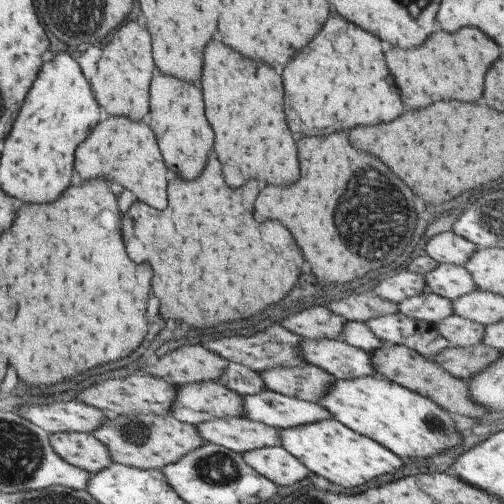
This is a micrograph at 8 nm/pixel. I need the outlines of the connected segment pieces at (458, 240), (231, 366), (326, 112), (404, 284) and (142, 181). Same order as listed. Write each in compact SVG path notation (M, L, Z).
M443 232L430 238L425 244L424 252L438 263L464 265L468 256L476 252L477 246L472 242L451 232Z
M231 361L228 362L228 368L222 372L222 377L218 378L217 382L243 396L258 394L266 389L260 373Z
M332 16L324 24L320 34L302 52L298 52L296 58L284 68L284 88L286 88L284 110L288 126L296 136L296 140L304 136L326 136L354 126L392 122L404 112L398 88L394 86L394 78L390 76L384 60L382 42L340 16Z
M402 270L394 276L387 276L380 282L371 281L368 291L384 298L384 300L400 303L404 298L411 298L427 292L427 289L426 284L424 284L424 277Z
M106 118L94 128L90 138L78 146L74 166L84 180L104 176L108 182L118 182L122 188L130 190L140 202L146 202L152 208L164 210L168 206L168 172L162 162L156 138L146 124L138 124L128 118Z

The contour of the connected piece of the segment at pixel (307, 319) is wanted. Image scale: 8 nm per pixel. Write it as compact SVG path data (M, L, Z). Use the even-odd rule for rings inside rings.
M311 306L284 320L278 324L289 332L298 334L310 340L338 339L346 326L345 318L334 314L328 307Z

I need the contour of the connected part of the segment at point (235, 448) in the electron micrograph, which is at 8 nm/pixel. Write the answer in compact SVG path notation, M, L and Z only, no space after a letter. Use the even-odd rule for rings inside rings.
M244 417L206 420L196 424L196 430L205 443L220 445L240 455L254 448L281 447L278 429Z

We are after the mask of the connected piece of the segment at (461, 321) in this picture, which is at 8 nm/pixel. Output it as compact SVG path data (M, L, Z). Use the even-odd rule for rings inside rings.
M454 314L440 320L440 323L436 324L436 330L448 340L451 347L474 346L484 340L483 325Z

